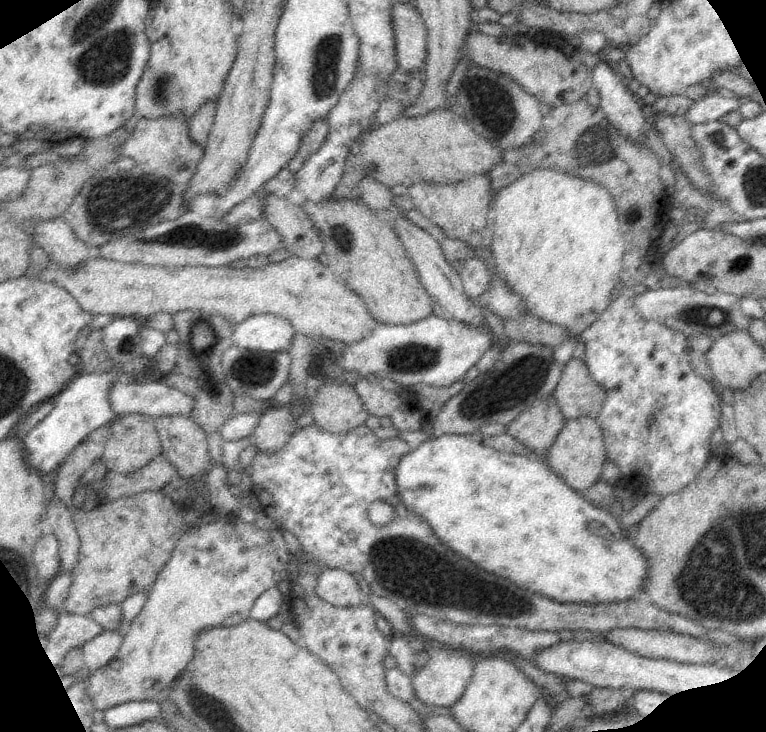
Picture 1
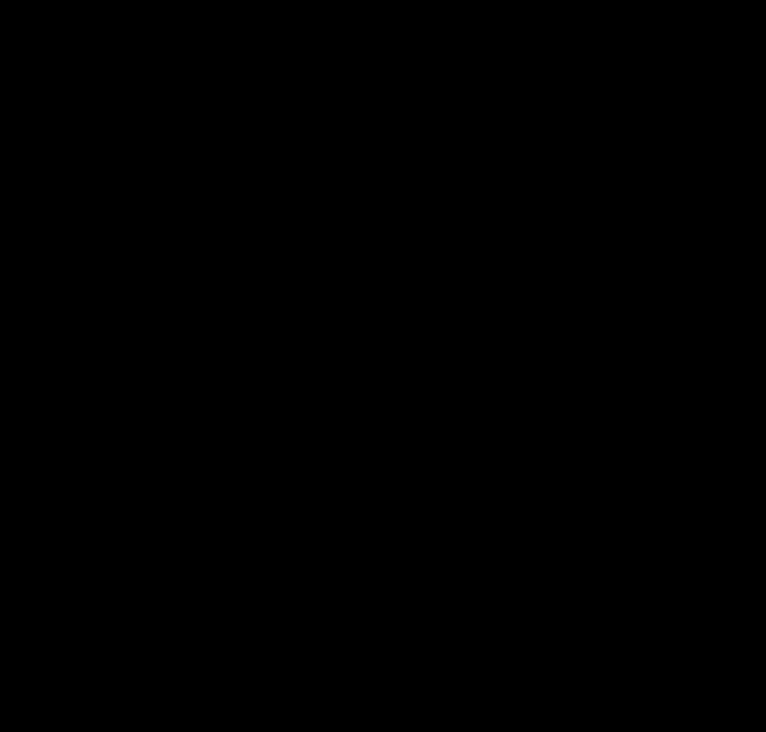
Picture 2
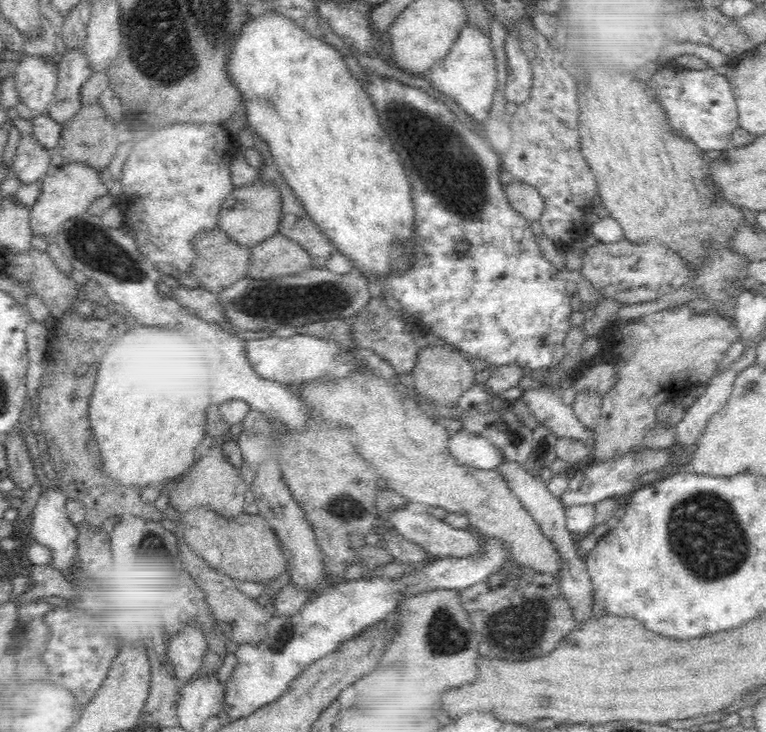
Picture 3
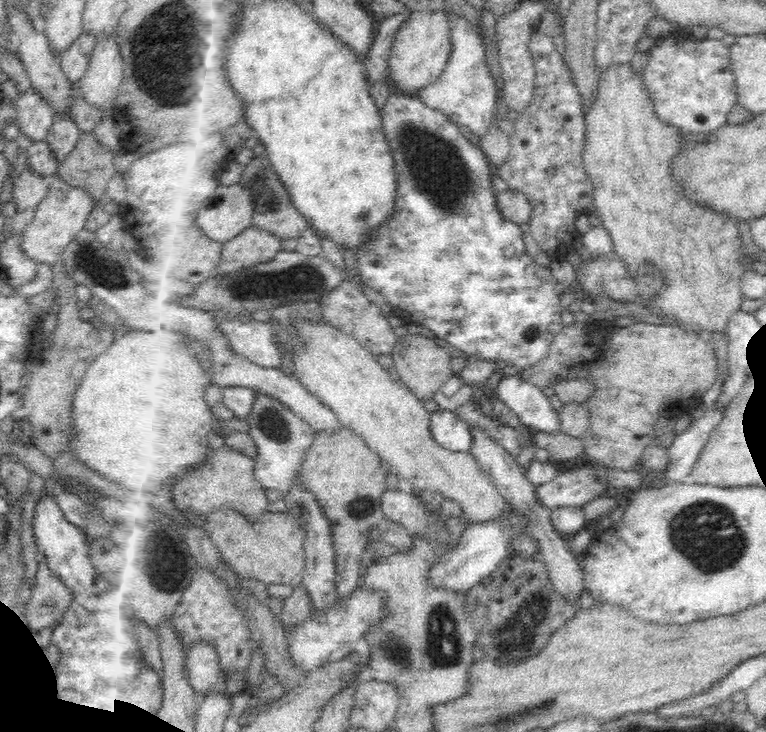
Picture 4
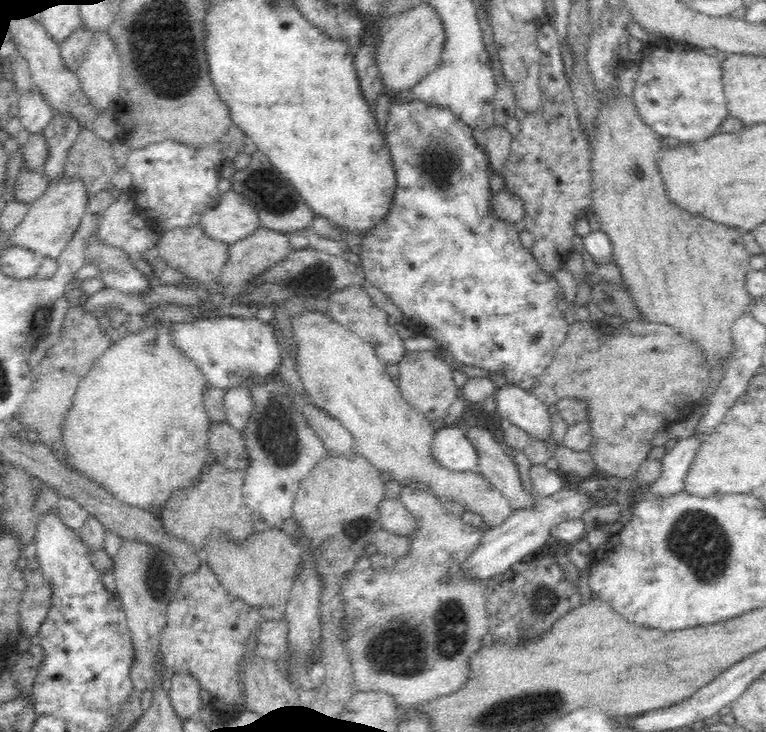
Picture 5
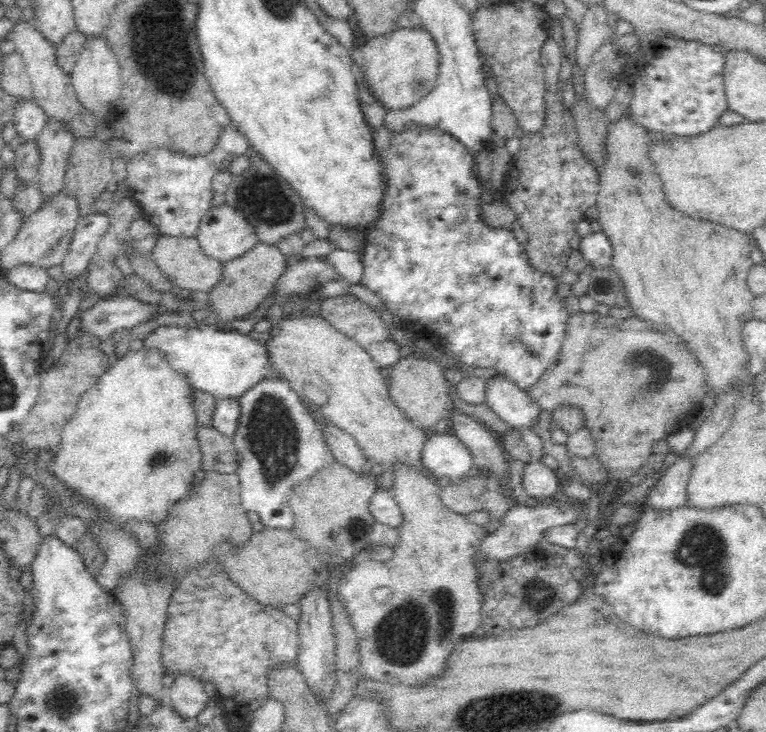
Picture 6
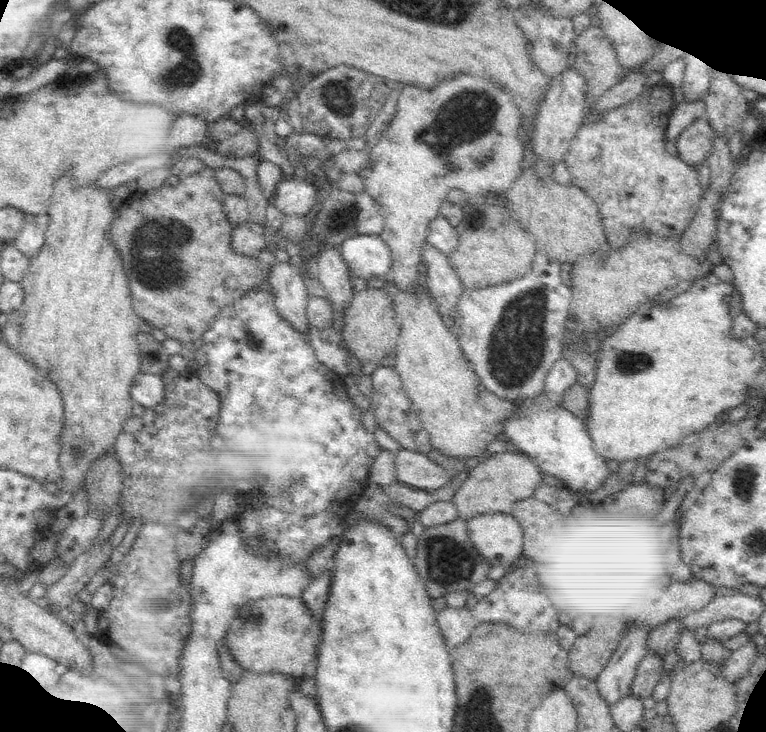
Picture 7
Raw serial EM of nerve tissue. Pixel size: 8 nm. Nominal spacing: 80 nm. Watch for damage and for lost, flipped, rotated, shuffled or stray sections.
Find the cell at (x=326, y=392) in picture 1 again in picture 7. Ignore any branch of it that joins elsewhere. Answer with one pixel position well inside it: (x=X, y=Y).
(x=368, y=333)

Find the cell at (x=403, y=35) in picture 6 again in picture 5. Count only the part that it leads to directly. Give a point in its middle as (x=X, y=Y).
(x=413, y=41)

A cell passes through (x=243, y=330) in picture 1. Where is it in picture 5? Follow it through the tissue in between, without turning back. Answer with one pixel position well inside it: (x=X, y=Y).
(x=451, y=447)

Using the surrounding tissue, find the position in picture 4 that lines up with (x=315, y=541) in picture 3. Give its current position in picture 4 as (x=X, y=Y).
(x=335, y=538)

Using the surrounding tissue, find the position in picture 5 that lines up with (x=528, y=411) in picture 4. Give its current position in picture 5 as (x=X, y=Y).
(x=535, y=423)

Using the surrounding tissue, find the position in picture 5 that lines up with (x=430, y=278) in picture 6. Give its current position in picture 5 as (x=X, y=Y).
(x=431, y=277)

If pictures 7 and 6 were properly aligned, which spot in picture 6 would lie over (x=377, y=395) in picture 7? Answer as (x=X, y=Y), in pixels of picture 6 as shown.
(x=385, y=335)

